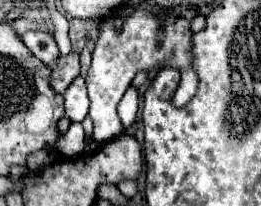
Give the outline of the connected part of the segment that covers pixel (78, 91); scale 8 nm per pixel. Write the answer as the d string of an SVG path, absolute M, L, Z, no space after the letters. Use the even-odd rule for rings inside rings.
M76 77L74 83L68 87L68 91L64 93L64 105L66 105L66 117L70 117L70 121L78 121L78 123L84 121L90 107L84 77Z

